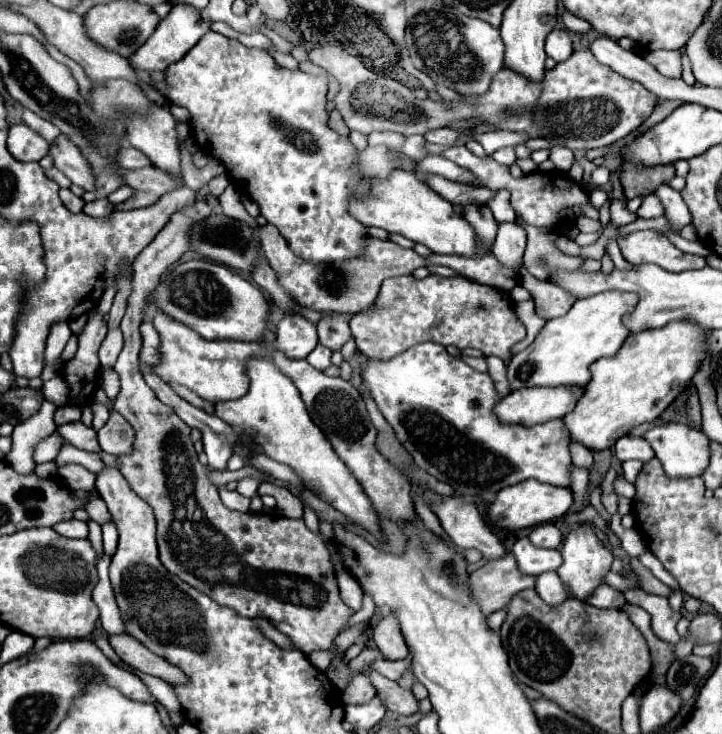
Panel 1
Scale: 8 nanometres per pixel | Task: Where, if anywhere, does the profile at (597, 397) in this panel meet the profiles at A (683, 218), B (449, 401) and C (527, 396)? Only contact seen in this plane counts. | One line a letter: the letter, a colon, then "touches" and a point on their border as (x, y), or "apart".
A: apart
B: touches (566, 430)
C: touches (575, 403)

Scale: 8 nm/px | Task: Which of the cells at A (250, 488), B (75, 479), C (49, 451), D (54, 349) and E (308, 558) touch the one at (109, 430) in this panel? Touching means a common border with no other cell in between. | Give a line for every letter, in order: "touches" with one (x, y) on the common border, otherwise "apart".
A: apart
B: apart
C: apart
D: apart
E: touches (132, 429)

